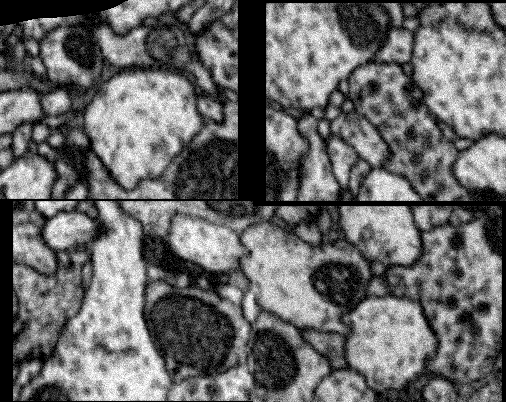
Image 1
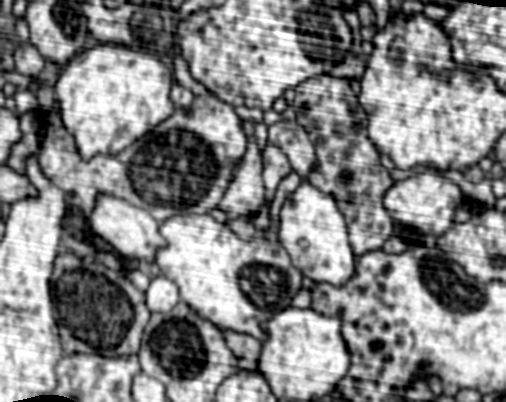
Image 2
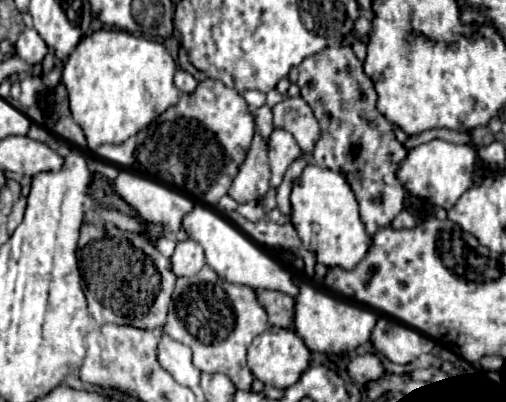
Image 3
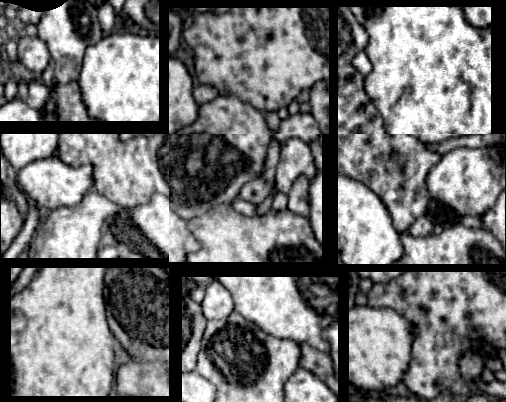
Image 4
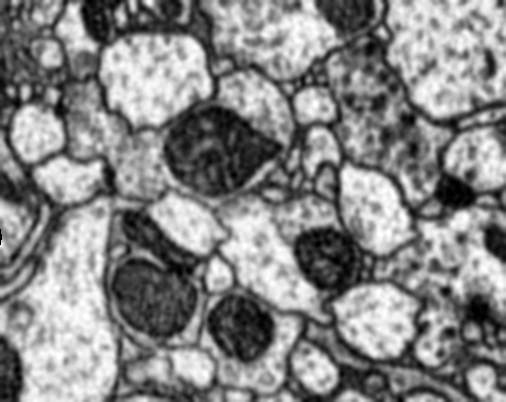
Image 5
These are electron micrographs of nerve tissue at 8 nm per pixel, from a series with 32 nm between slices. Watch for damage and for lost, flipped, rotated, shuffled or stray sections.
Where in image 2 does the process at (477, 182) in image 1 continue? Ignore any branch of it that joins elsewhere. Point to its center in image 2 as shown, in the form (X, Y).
(427, 201)

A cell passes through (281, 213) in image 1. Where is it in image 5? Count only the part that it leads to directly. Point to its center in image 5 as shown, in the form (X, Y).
(281, 178)

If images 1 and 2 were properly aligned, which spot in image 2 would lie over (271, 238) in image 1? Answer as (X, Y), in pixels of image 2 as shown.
(205, 229)

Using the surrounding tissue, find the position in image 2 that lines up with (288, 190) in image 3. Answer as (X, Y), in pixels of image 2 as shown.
(280, 208)

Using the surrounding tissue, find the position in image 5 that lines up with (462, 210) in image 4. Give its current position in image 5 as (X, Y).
(474, 189)

